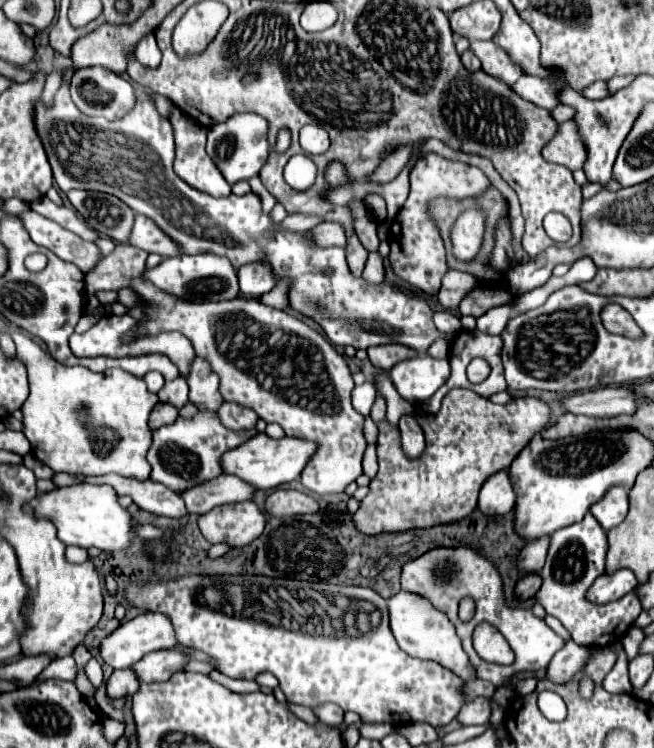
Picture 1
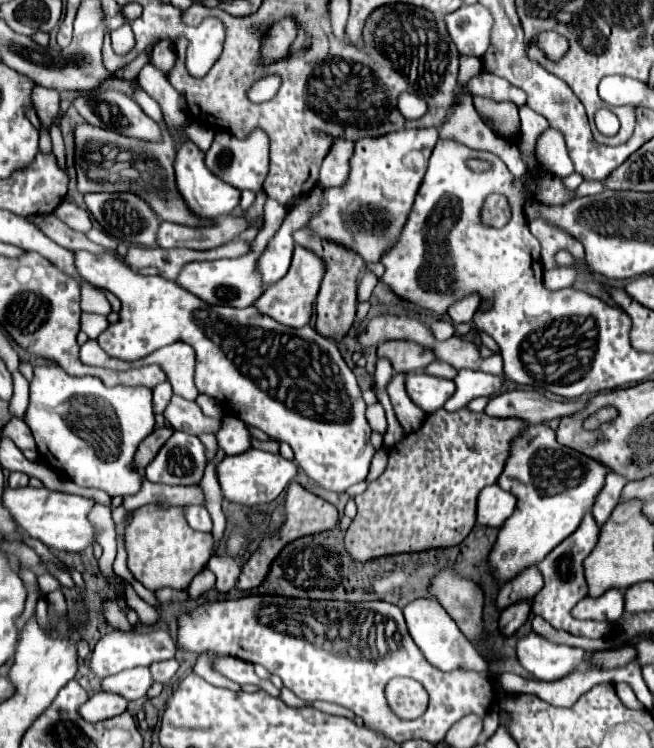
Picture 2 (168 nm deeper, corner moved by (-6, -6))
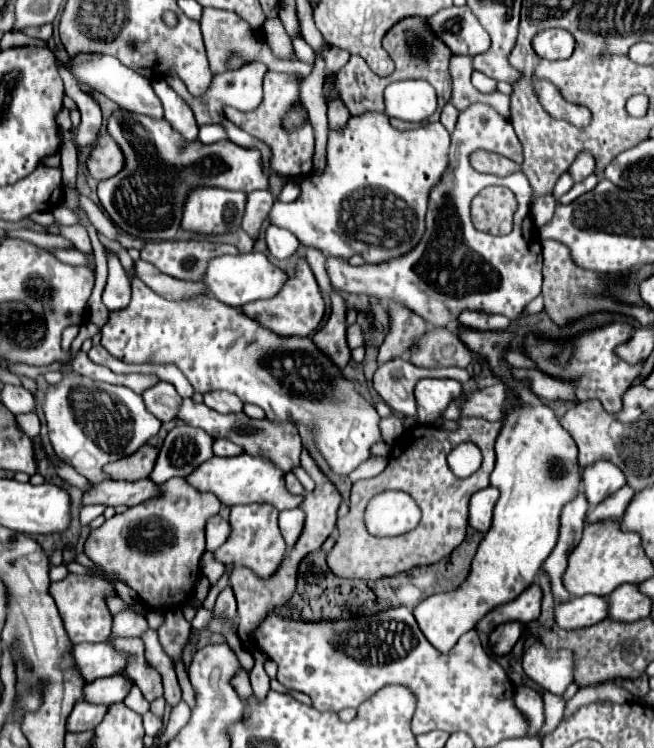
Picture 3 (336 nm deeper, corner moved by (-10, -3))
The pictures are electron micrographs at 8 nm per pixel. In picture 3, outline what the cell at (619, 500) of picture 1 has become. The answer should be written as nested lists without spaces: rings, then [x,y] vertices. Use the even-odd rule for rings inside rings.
[[[597,461],[583,471],[583,491],[591,507],[599,505],[605,497],[619,491],[625,485],[625,475],[607,461]]]

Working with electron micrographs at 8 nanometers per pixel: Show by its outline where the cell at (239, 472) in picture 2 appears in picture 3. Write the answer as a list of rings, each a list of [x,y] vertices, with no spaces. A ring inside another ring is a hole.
[[[241,453],[237,457],[211,457],[207,463],[203,463],[195,473],[187,477],[187,481],[197,487],[199,491],[211,491],[219,497],[221,503],[235,507],[235,505],[251,505],[251,503],[269,503],[275,509],[293,509],[299,507],[301,495],[291,495],[285,489],[285,473],[279,471],[271,463],[271,459],[265,457],[253,457],[247,453]]]

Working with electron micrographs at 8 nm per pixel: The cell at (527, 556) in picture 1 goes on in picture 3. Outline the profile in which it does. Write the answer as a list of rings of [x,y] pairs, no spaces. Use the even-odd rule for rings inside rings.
[[[537,583],[529,585],[519,597],[515,597],[509,603],[503,603],[495,609],[491,609],[479,623],[477,629],[483,633],[491,633],[497,625],[507,623],[507,621],[521,621],[521,623],[531,623],[539,617],[541,613],[541,599],[543,591]]]

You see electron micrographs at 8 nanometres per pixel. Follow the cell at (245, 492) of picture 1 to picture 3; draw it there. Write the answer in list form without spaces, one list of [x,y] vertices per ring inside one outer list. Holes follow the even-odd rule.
[[[151,479],[103,481],[103,483],[97,483],[87,495],[83,495],[83,505],[103,503],[109,507],[117,507],[117,505],[133,507],[143,501],[155,499],[159,495],[161,495],[161,489]]]

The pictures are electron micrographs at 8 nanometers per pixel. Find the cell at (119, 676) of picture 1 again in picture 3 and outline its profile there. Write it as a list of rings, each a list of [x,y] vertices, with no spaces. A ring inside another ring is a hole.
[[[79,701],[75,703],[75,709],[71,711],[67,719],[67,731],[89,731],[95,729],[97,723],[103,721],[103,715],[107,715],[107,707],[97,703]]]

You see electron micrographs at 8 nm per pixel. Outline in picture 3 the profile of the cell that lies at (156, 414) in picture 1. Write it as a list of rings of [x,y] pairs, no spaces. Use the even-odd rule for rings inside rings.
[[[143,445],[143,447],[139,447],[139,451],[135,451],[135,455],[109,463],[105,467],[105,471],[111,475],[111,479],[125,479],[125,481],[145,479],[153,471],[157,453],[159,453],[159,447]]]

